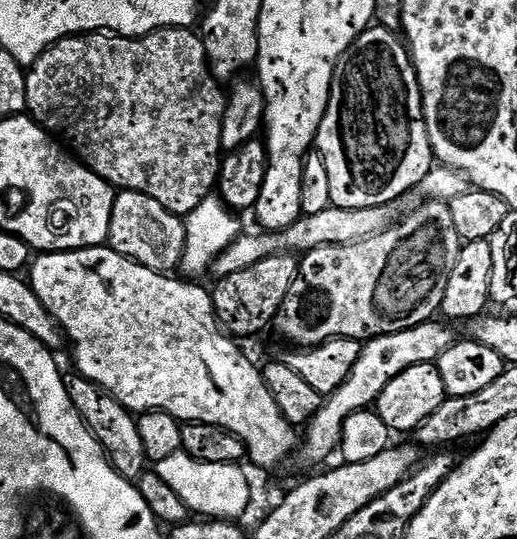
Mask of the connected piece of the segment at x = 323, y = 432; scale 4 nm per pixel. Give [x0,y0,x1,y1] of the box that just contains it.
[304,319,456,452]

